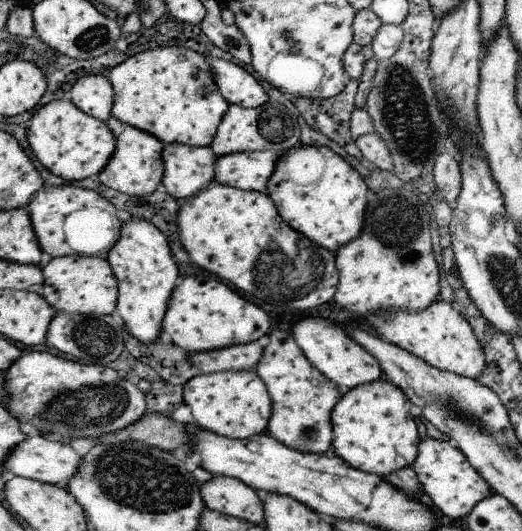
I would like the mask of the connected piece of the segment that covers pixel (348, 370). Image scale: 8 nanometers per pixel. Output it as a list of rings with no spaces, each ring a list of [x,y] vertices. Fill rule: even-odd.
[[[322,316],[305,317],[294,324],[292,336],[304,356],[342,391],[383,378],[383,370],[378,360],[362,348],[341,326],[342,324]]]

